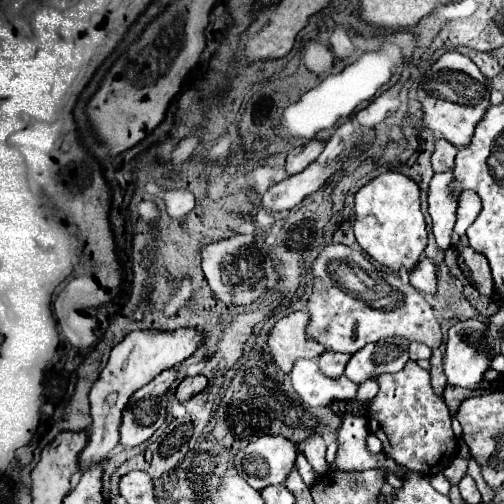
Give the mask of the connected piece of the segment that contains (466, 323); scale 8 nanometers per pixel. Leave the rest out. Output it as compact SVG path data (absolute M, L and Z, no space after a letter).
M458 320L448 330L444 372L448 384L472 390L490 366L486 358L484 324L478 320Z

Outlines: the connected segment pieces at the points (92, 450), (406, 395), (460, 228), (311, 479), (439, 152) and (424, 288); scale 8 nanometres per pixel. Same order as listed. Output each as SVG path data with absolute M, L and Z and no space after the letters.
M180 328L180 330L138 330L130 332L110 354L110 360L106 368L102 370L100 378L92 386L90 392L90 416L92 424L88 428L88 444L80 452L80 474L84 474L88 468L104 462L108 454L118 448L118 426L122 420L122 410L126 408L130 396L146 386L152 378L156 378L160 372L178 366L184 358L188 358L196 346L202 342L202 334L192 328Z
M410 360L400 372L378 376L378 382L380 392L370 404L370 418L374 422L372 432L384 444L384 454L414 472L424 472L424 476L442 472L458 456L458 442L452 432L450 410L444 396L434 392L430 372Z
M464 190L460 194L460 206L458 206L458 220L456 220L456 228L454 232L458 236L466 236L466 230L468 226L476 220L476 216L480 214L480 198L476 192L470 192L470 190Z
M300 452L298 454L298 458L296 458L296 464L298 464L298 470L300 470L300 476L302 476L302 480L304 482L308 482L310 486L316 482L316 474L314 474L314 470L312 470L312 466L308 464L308 460L304 458L304 454Z
M438 138L434 146L436 146L436 150L432 154L432 168L434 168L434 172L446 172L448 168L454 166L454 158L458 154L458 148L444 138Z
M424 258L416 264L416 268L410 272L410 284L424 294L436 292L436 266L432 260Z

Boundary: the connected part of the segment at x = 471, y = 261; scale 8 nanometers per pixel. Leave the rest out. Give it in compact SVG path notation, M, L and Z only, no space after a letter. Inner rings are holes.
M460 244L460 252L464 258L464 266L470 272L470 282L472 286L482 294L482 296L490 296L494 292L494 282L492 282L492 274L490 274L490 266L488 260L476 252L474 248L470 248L468 244Z

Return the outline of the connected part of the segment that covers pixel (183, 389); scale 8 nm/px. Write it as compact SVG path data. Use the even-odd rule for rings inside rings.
M192 376L192 378L184 378L178 388L174 390L174 398L178 402L186 402L190 400L194 394L198 394L200 390L204 390L208 384L208 380L204 376Z

